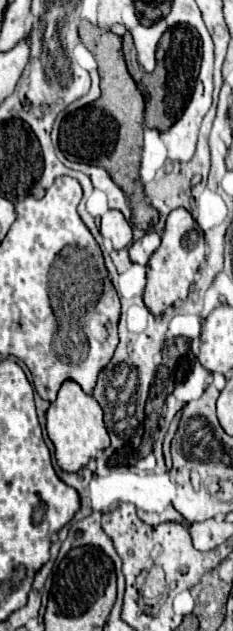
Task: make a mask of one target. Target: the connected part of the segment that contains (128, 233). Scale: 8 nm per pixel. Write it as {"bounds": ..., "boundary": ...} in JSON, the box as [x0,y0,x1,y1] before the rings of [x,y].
{"bounds":[100,210,132,248],"boundary":[[[108,210],[102,216],[100,222],[100,234],[116,248],[126,248],[132,244],[132,228],[128,224],[128,220],[124,218],[124,214],[120,210]]]}

